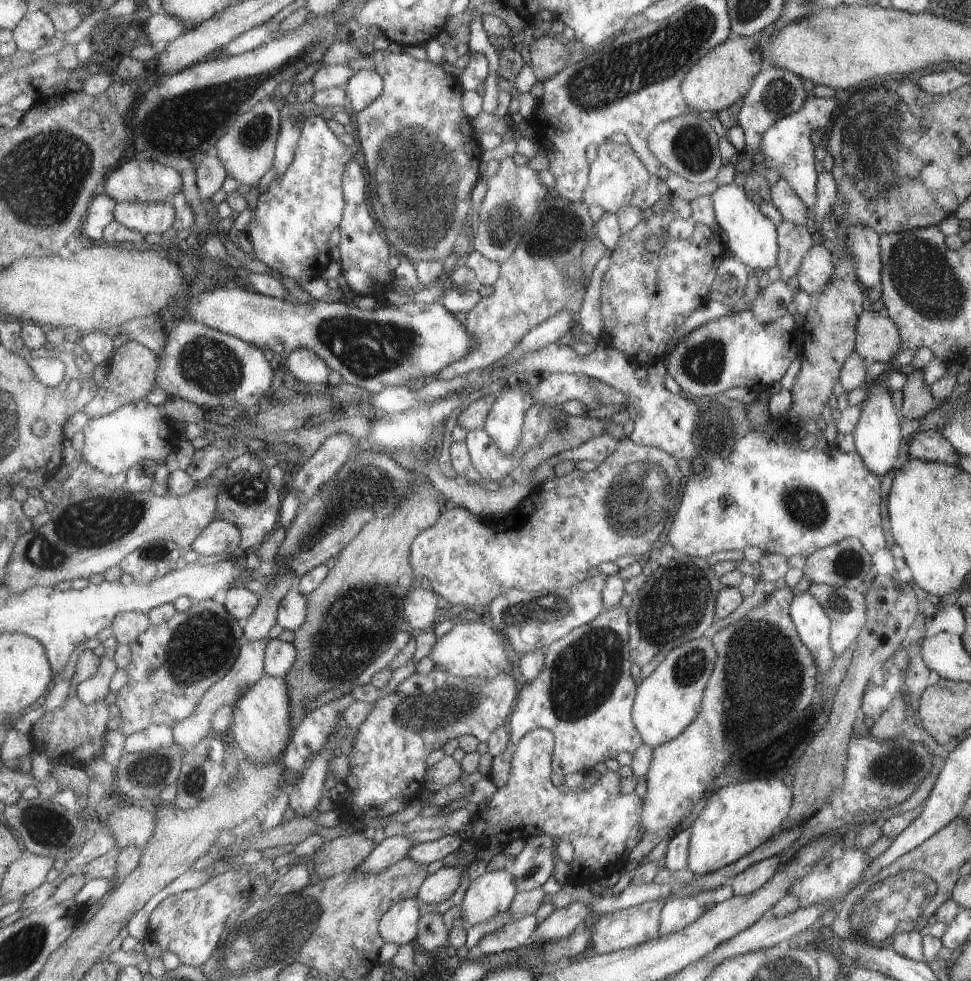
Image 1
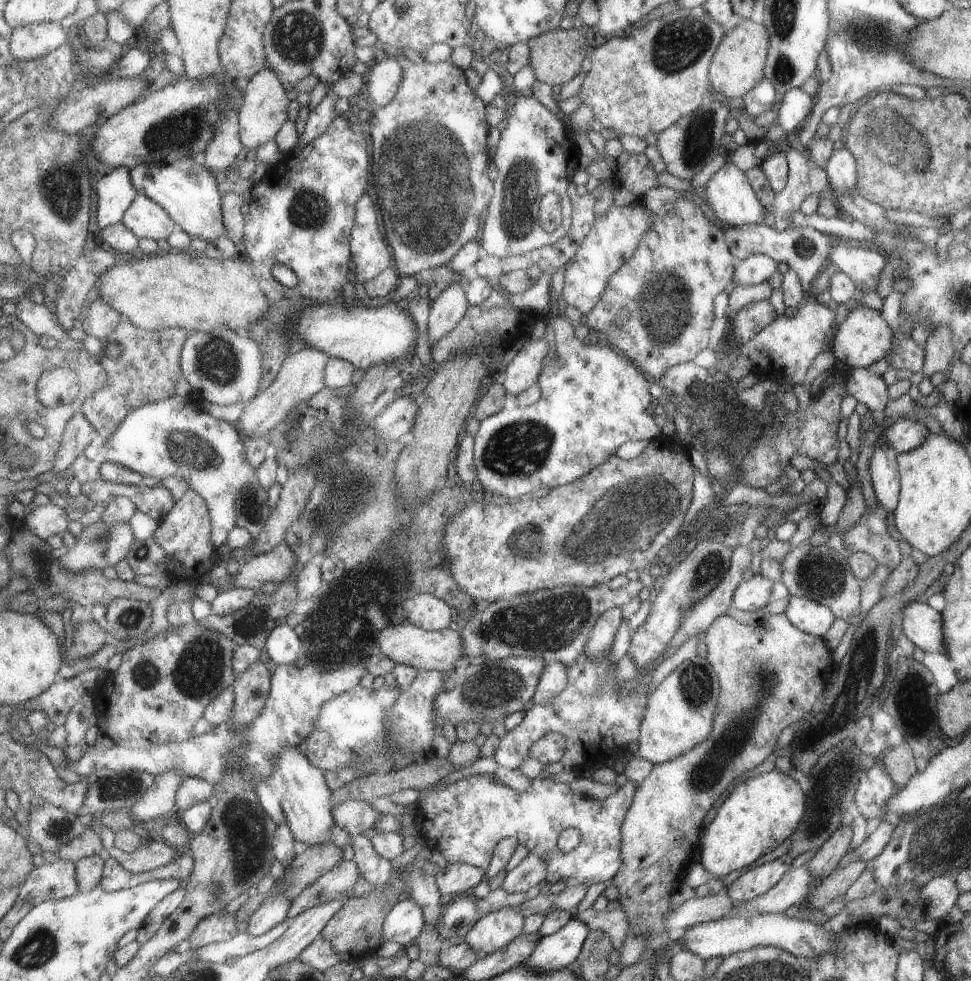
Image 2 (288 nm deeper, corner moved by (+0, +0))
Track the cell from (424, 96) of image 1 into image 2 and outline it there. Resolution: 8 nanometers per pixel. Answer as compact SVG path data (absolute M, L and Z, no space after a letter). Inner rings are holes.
M401 50L389 52L383 58L395 60L403 76L395 98L381 108L371 108L367 122L367 134L373 144L371 186L375 192L371 192L371 196L381 212L381 228L395 256L395 270L411 278L415 274L435 274L439 268L447 266L463 246L479 238L485 208L491 206L491 198L495 198L493 180L487 174L491 160L487 152L489 106L483 94L477 96L469 90L463 70L449 62L417 62L409 60Z

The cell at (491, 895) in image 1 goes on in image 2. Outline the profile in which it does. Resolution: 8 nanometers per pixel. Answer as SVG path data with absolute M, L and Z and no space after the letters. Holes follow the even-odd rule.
M503 904L479 918L467 934L467 942L473 948L491 954L493 950L503 950L503 946L511 946L519 934L523 934L523 926L527 912L517 904Z

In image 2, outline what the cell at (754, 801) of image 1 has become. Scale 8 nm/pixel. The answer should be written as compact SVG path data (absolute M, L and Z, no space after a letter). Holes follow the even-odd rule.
M777 770L735 784L729 798L719 806L713 822L703 828L699 838L699 862L713 880L723 880L727 874L749 866L795 834L805 812L805 800L807 796L801 792L797 782Z

